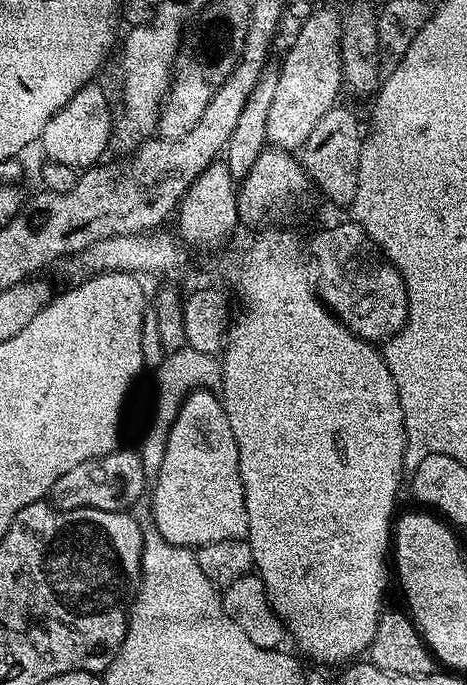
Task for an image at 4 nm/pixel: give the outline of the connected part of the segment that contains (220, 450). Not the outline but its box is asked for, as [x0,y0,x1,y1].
[151,390,248,550]

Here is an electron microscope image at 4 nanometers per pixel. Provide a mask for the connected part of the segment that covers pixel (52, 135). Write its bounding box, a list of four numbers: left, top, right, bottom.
[39,82,112,170]

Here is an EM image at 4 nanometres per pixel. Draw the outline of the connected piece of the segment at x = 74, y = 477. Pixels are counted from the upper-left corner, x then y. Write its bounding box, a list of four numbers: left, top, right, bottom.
[50,446,146,512]

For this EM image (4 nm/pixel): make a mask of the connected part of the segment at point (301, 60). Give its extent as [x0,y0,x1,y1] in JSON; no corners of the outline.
[266,7,345,150]

